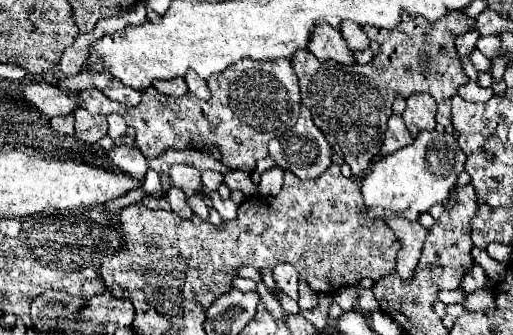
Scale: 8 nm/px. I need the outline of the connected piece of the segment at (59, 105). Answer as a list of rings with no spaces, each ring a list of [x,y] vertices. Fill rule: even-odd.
[[[38,82],[24,84],[24,96],[32,106],[36,106],[40,112],[44,112],[50,118],[64,116],[80,106],[78,100],[74,100],[68,92],[52,84],[38,84]]]

